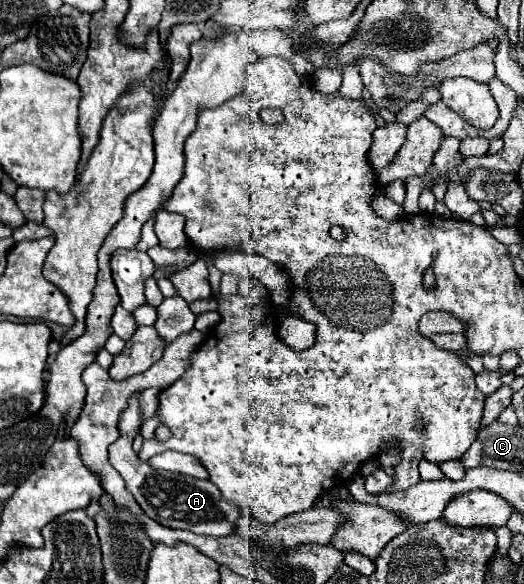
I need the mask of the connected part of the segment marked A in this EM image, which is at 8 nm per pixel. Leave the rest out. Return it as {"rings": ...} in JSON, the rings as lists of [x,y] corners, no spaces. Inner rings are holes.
{"rings":[[[134,392],[134,396],[128,400],[128,408],[120,412],[120,420],[118,420],[120,438],[114,444],[110,444],[110,448],[108,448],[110,464],[124,478],[128,492],[136,498],[140,508],[158,524],[164,524],[168,528],[190,530],[190,532],[204,534],[204,536],[232,534],[236,520],[240,518],[240,512],[230,502],[222,500],[218,488],[214,488],[214,484],[210,484],[210,480],[198,480],[192,476],[182,476],[178,472],[154,470],[146,462],[138,460],[138,455],[132,450],[132,442],[142,426],[142,410],[140,410],[140,402],[138,402],[140,394],[142,392]],[[162,510],[166,510],[168,516],[162,516]]]}

